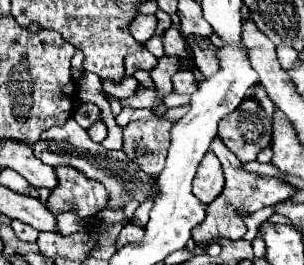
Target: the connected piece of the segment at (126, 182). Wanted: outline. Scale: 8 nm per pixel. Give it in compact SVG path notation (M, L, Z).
M71 117L67 119L67 123L63 127L51 127L47 131L43 131L43 139L39 143L35 143L33 147L33 153L37 159L41 159L43 163L47 165L53 165L53 167L73 167L77 171L81 171L85 177L93 179L93 181L99 181L107 193L109 193L109 199L107 199L107 209L113 209L113 211L123 211L123 205L121 205L121 189L139 189L137 185L147 185L149 187L149 197L157 199L159 195L159 189L157 189L157 179L149 173L145 173L141 167L137 167L133 163L133 159L129 159L125 155L125 151L107 151L101 143L95 143L87 129L79 127L77 121Z

